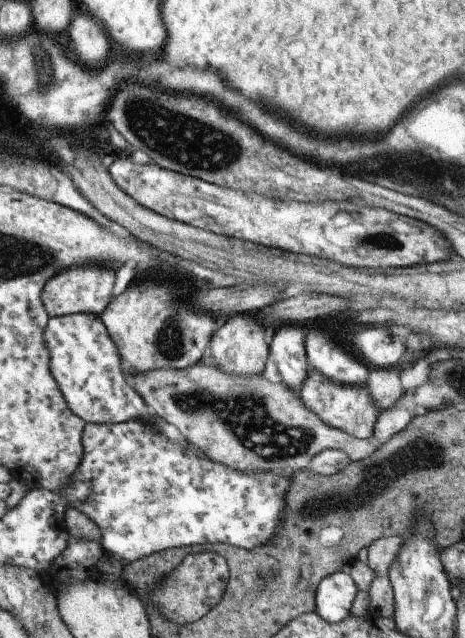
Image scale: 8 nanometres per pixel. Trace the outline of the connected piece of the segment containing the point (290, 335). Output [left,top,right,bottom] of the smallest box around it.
[271,324,314,392]

